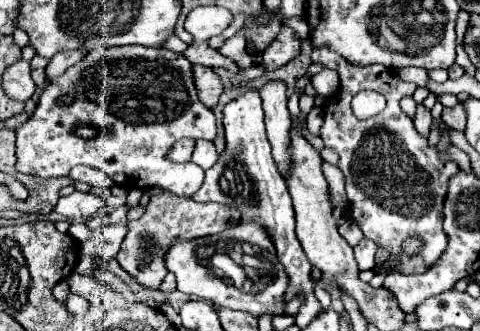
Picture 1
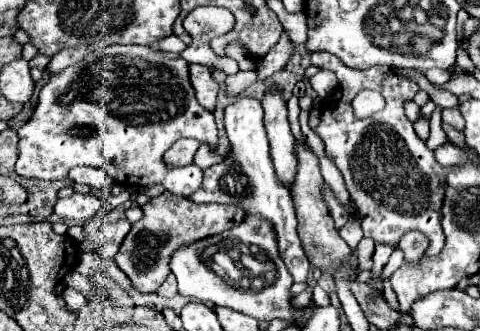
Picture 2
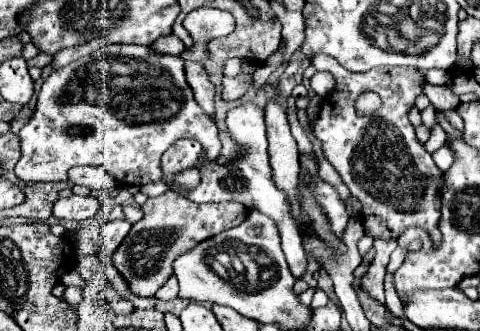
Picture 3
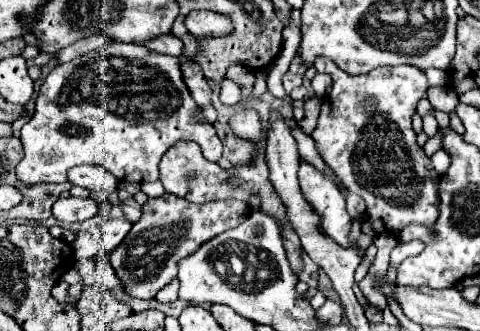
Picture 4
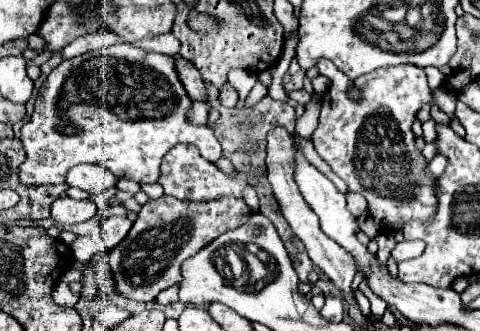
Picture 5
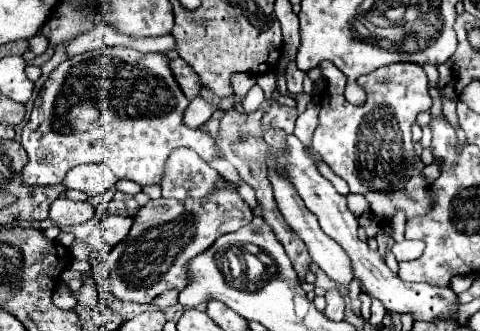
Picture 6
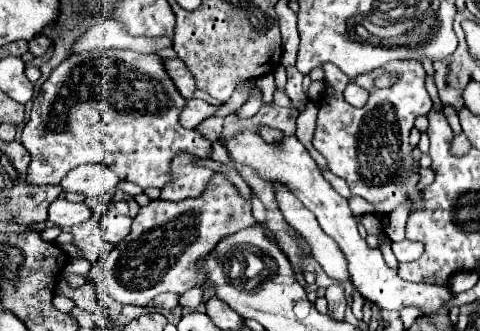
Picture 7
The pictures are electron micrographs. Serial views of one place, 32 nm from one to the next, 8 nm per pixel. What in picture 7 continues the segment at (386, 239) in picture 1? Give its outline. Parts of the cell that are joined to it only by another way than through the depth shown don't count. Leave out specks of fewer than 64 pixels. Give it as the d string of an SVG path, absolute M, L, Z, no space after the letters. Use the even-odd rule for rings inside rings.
M398 60L358 76L354 82L370 92L370 98L362 108L354 108L344 100L342 94L348 84L348 76L344 76L340 68L334 64L322 64L322 70L326 76L326 90L320 100L318 124L312 140L314 148L326 158L328 168L348 182L352 194L366 198L374 206L374 212L388 216L396 206L406 206L410 214L420 210L424 206L424 196L418 188L420 170L414 166L410 130L414 120L432 108L422 64L414 60ZM388 72L398 74L398 80L388 88L376 88L376 76Z

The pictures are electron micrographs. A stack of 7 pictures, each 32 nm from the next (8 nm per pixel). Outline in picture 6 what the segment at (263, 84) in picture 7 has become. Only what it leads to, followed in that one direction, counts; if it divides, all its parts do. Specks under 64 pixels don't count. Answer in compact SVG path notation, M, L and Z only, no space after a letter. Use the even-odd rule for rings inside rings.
M267 72L256 76L256 83L264 90L264 98L272 99L272 92L276 87L276 78L273 72Z

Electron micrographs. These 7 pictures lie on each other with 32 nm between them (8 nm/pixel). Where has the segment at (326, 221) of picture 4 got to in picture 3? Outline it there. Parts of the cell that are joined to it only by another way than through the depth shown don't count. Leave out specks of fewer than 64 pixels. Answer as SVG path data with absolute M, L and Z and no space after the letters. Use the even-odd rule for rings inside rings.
M316 178L314 180L314 196L316 196L318 204L324 208L326 216L328 216L328 220L332 224L332 232L336 236L342 236L342 230L344 230L350 216L348 216L344 204L342 204L340 196L336 194L336 190L330 184L326 184L324 180Z

